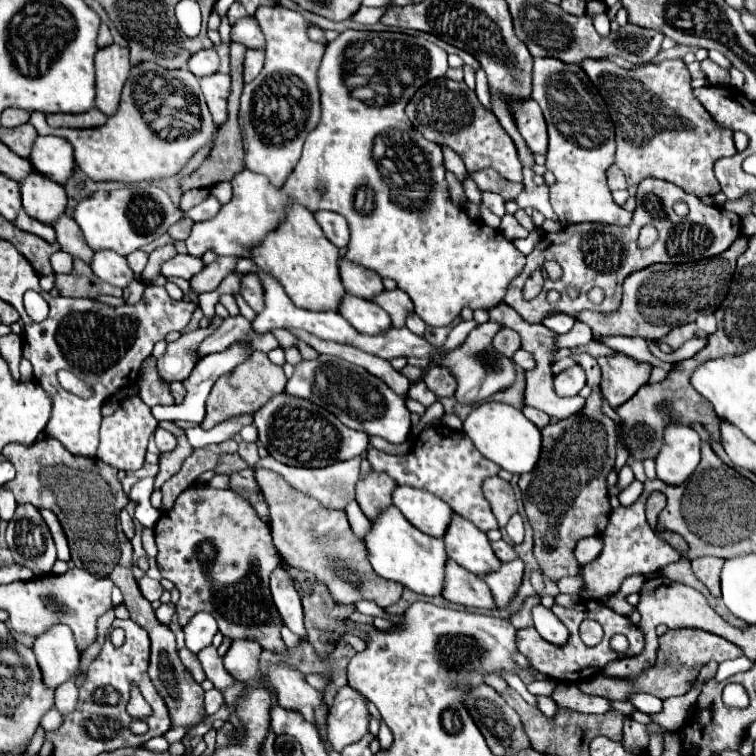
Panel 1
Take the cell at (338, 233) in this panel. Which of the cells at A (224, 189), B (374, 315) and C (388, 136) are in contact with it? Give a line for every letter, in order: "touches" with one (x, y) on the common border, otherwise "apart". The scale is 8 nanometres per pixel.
A: apart
B: apart
C: touches (339, 214)

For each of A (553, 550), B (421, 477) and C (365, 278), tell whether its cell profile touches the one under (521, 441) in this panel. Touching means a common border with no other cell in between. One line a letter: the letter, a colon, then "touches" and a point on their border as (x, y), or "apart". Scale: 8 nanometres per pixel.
A: touches (539, 455)
B: touches (479, 451)
C: apart

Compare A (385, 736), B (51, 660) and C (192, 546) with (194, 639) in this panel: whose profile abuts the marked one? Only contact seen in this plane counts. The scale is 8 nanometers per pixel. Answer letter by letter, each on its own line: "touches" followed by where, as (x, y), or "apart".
A: apart
B: apart
C: touches (209, 614)

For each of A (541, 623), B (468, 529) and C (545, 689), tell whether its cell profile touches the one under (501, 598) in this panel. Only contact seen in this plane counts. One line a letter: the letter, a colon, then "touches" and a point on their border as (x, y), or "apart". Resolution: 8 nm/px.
A: apart
B: touches (492, 570)
C: apart

